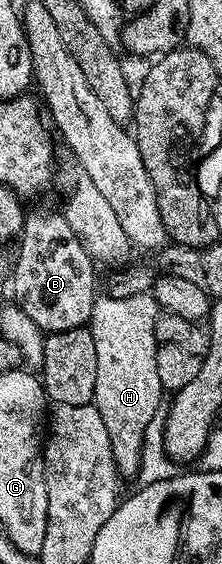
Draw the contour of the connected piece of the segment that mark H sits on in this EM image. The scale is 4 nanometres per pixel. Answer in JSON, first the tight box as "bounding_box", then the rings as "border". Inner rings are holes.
{"bounding_box":[88,292,164,478],"border":[[[149,292],[136,294],[130,298],[102,294],[94,301],[94,310],[88,325],[92,338],[96,338],[96,390],[93,405],[98,409],[100,418],[104,418],[104,426],[112,442],[112,458],[118,467],[119,477],[122,478],[137,477],[141,473],[142,450],[152,428],[150,423],[153,422],[154,415],[162,404],[162,396],[164,397],[160,373],[156,370],[159,342],[154,333],[154,321],[159,315],[158,300]]]}

